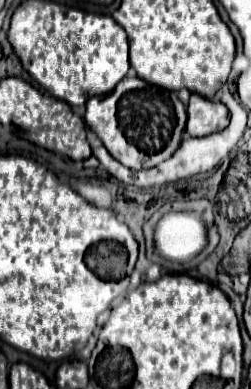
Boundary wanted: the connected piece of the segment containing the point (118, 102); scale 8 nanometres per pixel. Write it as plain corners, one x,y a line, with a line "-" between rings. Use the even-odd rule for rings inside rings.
128,75
114,91
86,101
84,121
116,161
138,171
156,167
178,149
186,127
186,109
174,91
164,91
136,75

